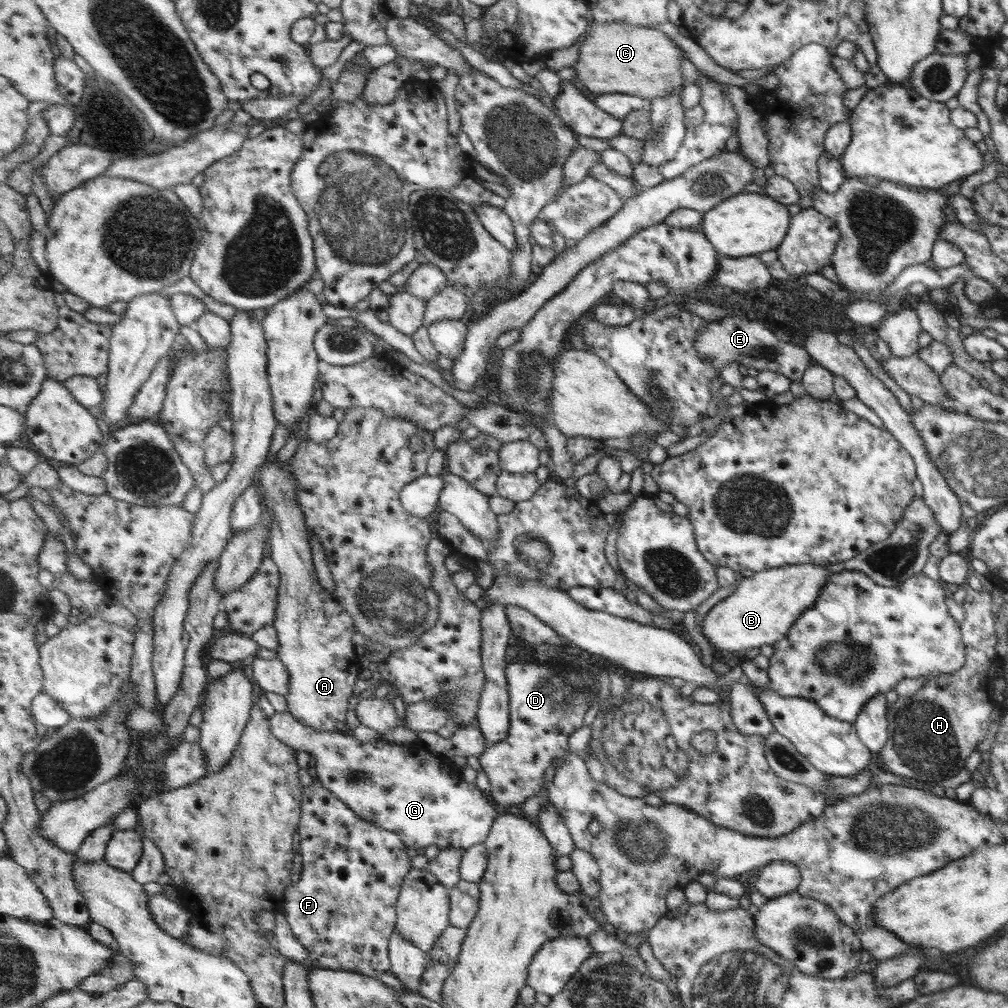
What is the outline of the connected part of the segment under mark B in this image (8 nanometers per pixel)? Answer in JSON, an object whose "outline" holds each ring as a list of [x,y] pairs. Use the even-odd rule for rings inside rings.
{"outline":[[[813,563],[787,565],[754,572],[749,578],[742,578],[737,582],[738,585],[732,594],[711,607],[711,611],[705,614],[701,623],[698,623],[698,630],[709,646],[719,651],[742,653],[747,649],[760,648],[763,645],[772,646],[781,637],[785,637],[791,623],[811,607],[829,577],[831,577],[831,572],[827,571],[824,566]]]}

